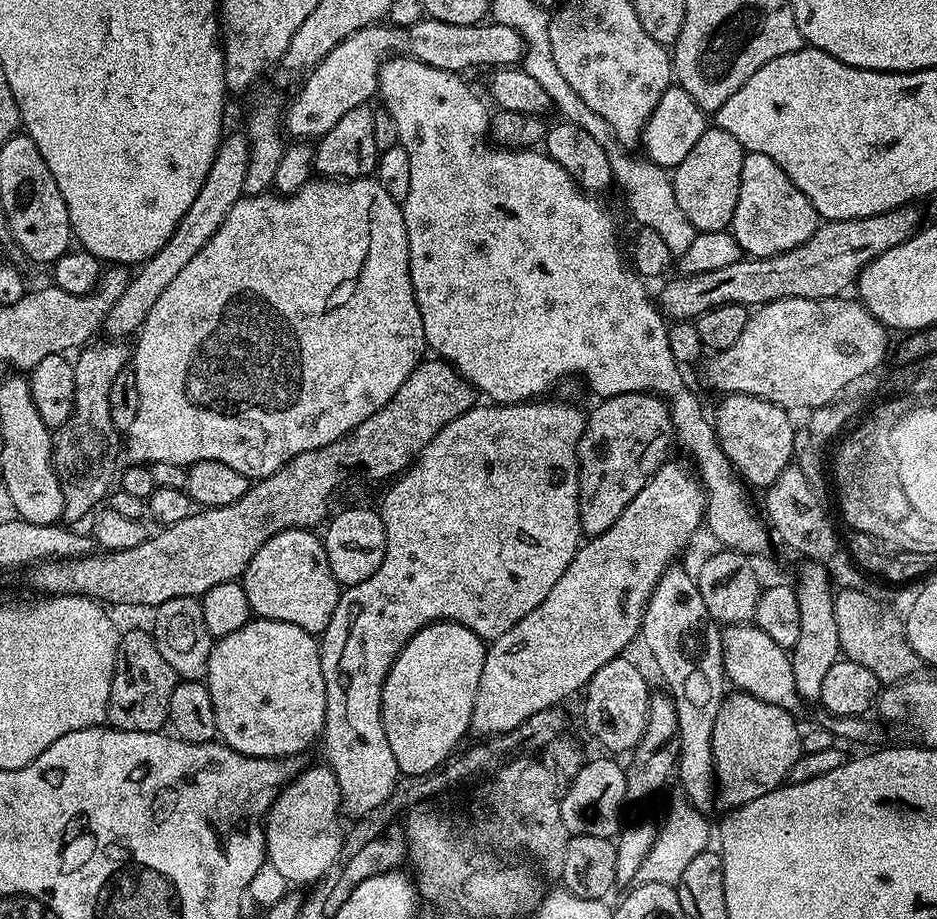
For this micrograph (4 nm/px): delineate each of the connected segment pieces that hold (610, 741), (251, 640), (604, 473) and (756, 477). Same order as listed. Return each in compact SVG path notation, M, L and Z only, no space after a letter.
M625 658L606 662L588 679L583 689L584 724L588 732L604 748L612 752L631 753L646 730L650 691L644 676Z
M249 619L242 630L219 637L208 659L206 683L214 702L214 718L219 739L236 752L258 758L290 758L321 739L324 731L326 682L322 678L320 645L311 632L290 622Z
M624 392L620 396L609 396L599 401L593 412L586 416L584 433L580 439L580 530L591 538L610 528L638 494L642 486L660 469L669 455L668 443L674 440L672 413L659 396L650 392Z
M733 392L721 400L716 416L714 412L714 427L726 458L749 485L766 490L794 460L795 444L789 443L788 420L778 405L757 396Z

